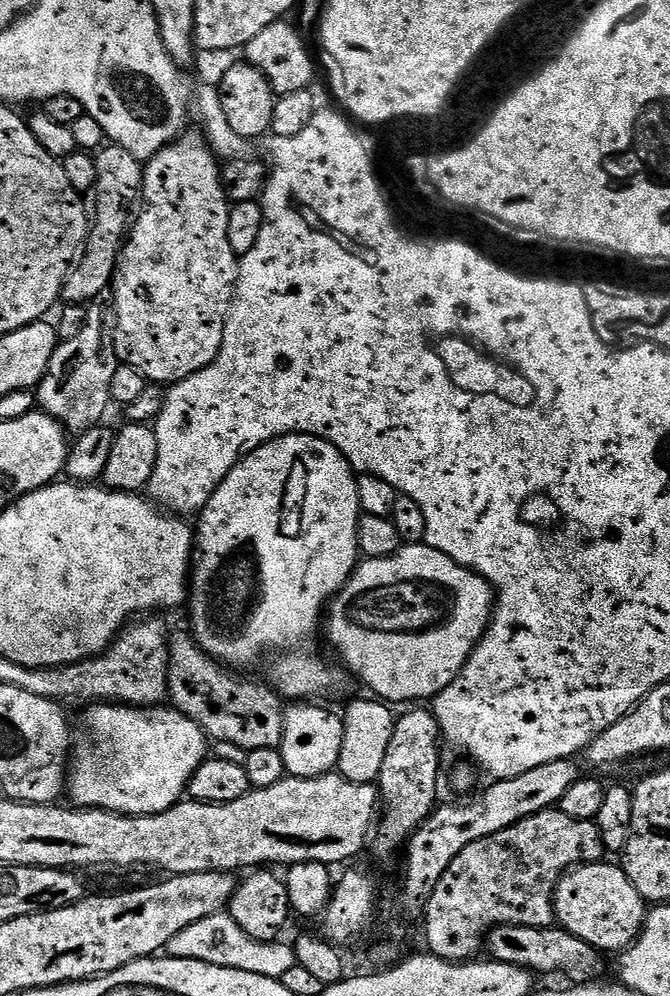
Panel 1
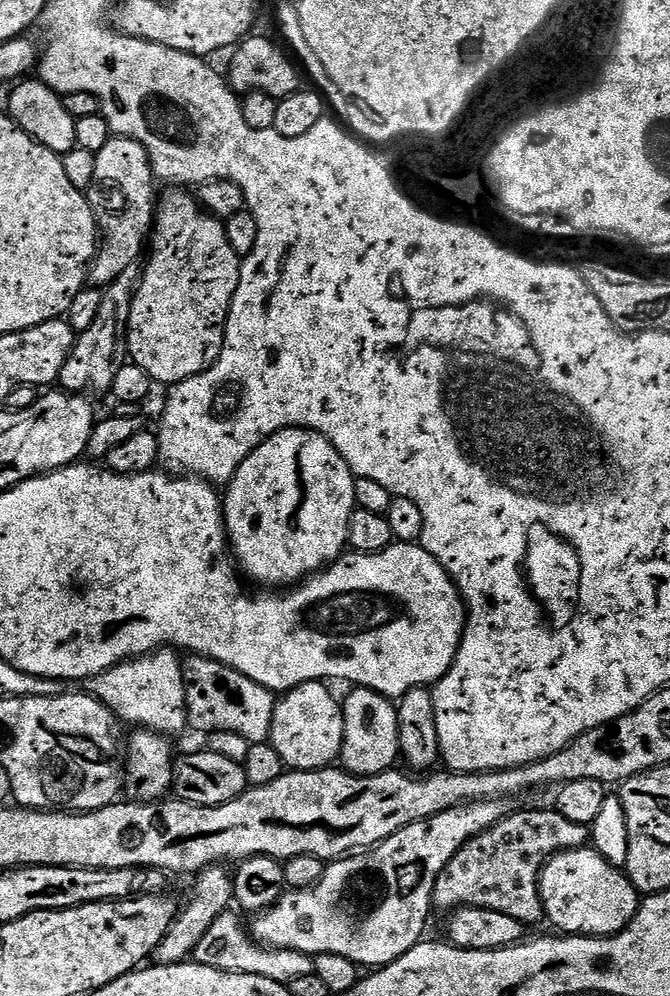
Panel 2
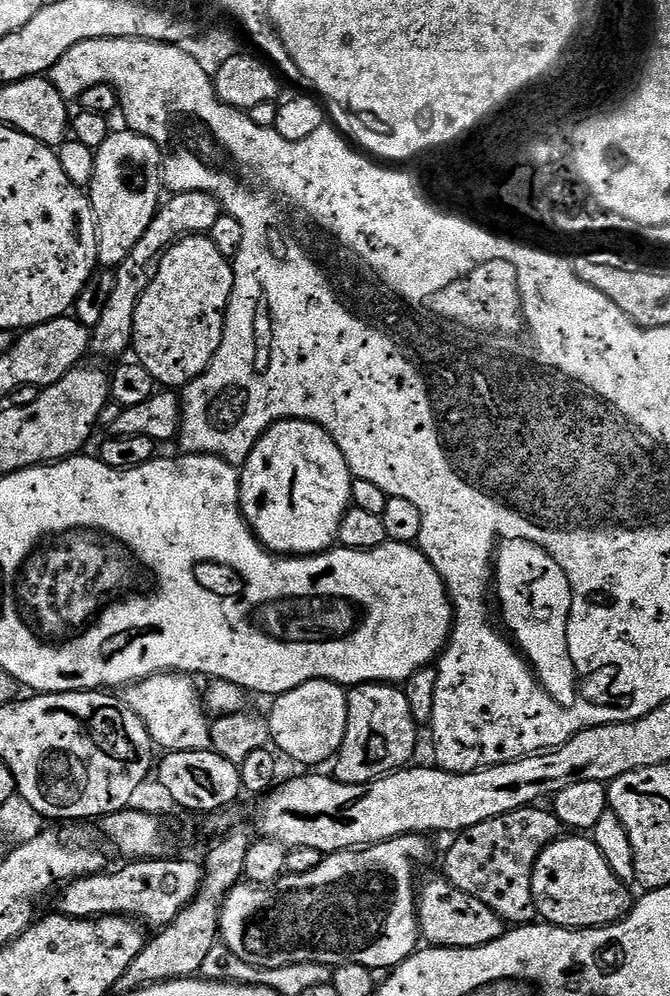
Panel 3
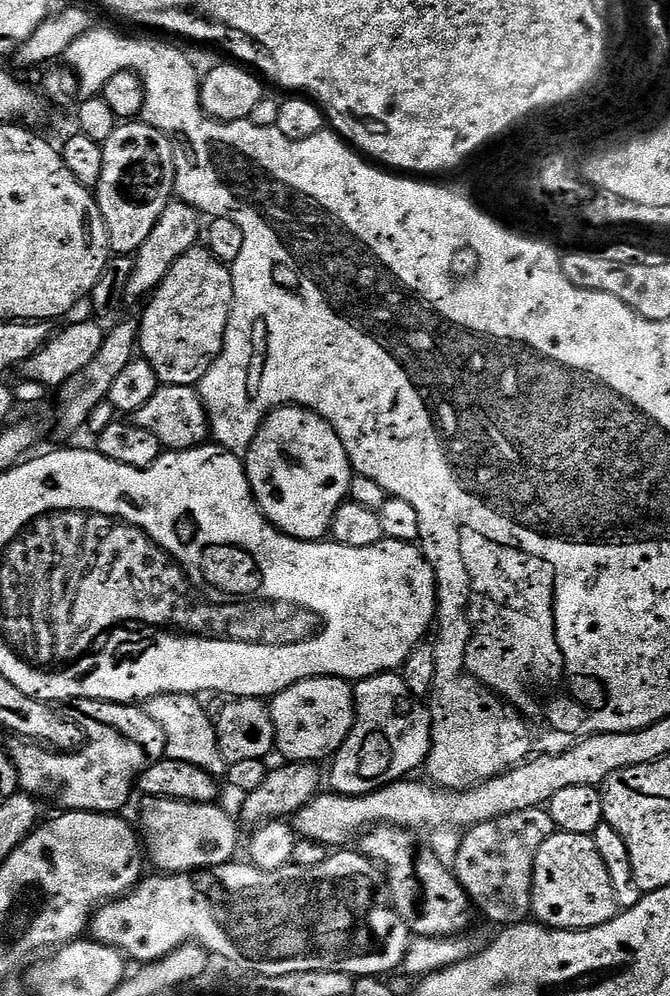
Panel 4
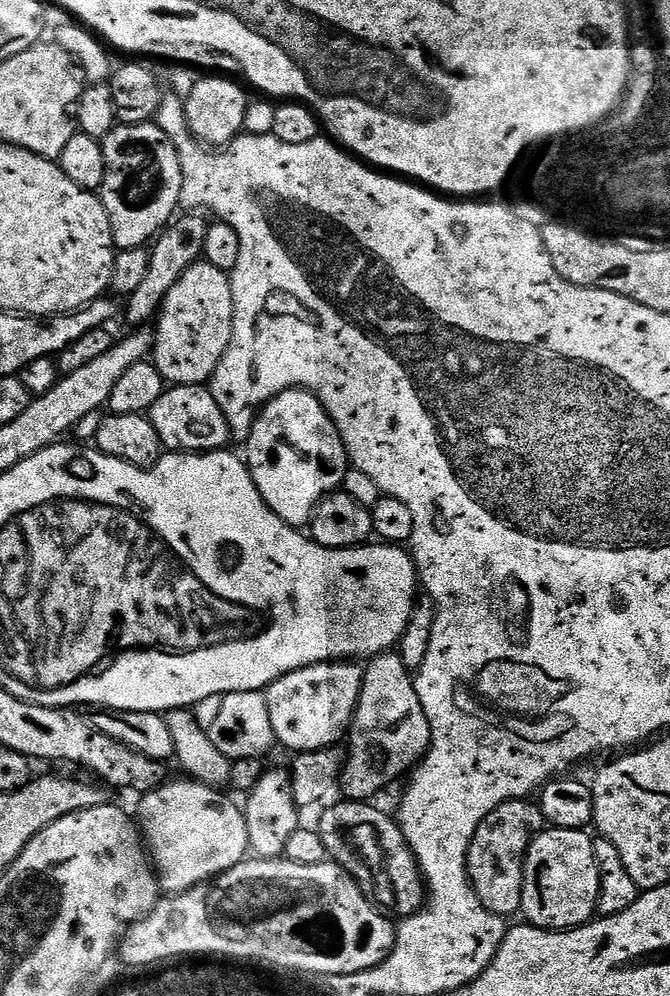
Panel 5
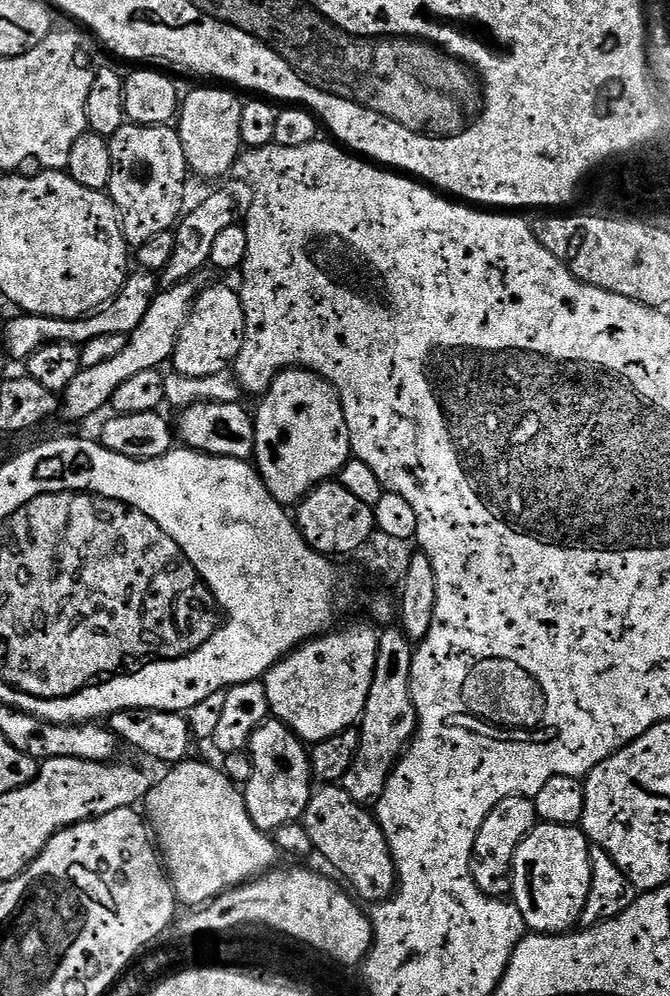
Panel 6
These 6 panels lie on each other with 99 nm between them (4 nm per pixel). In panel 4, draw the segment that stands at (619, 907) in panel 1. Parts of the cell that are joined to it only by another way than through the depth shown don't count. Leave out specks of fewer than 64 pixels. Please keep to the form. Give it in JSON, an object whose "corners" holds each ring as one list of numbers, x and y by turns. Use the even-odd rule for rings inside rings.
{"corners":[[557,830,538,850,538,858,534,862,532,875,532,916,545,928,561,930,583,930,602,926,618,915,618,905,614,886,610,882,610,870,606,870,606,862,602,862,602,854,598,854,598,846,591,836,582,834,566,834]]}

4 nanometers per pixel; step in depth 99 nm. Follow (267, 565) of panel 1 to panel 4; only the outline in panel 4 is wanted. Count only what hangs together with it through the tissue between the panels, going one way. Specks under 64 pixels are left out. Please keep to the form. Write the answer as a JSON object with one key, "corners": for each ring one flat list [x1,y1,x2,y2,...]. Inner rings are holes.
{"corners":[[295,406,277,408,268,414,256,432,244,460,244,469,248,472,252,496,267,520,290,538,317,542,323,541,331,533,334,514,338,506,349,499,348,491,354,475,352,464,342,446,342,438,338,438,338,434,318,413]]}

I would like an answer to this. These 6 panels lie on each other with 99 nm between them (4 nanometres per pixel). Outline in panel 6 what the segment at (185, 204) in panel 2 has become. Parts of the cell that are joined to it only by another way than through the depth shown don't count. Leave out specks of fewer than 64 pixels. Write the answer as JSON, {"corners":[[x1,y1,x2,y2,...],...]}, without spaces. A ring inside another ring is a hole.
{"corners":[[216,284,205,292,203,289,196,297,188,321,182,326,170,361,171,367,176,367,173,369,179,375,196,378,227,372,235,365,242,350,245,330,244,307,240,301,239,291,235,287,227,288,224,284]]}

